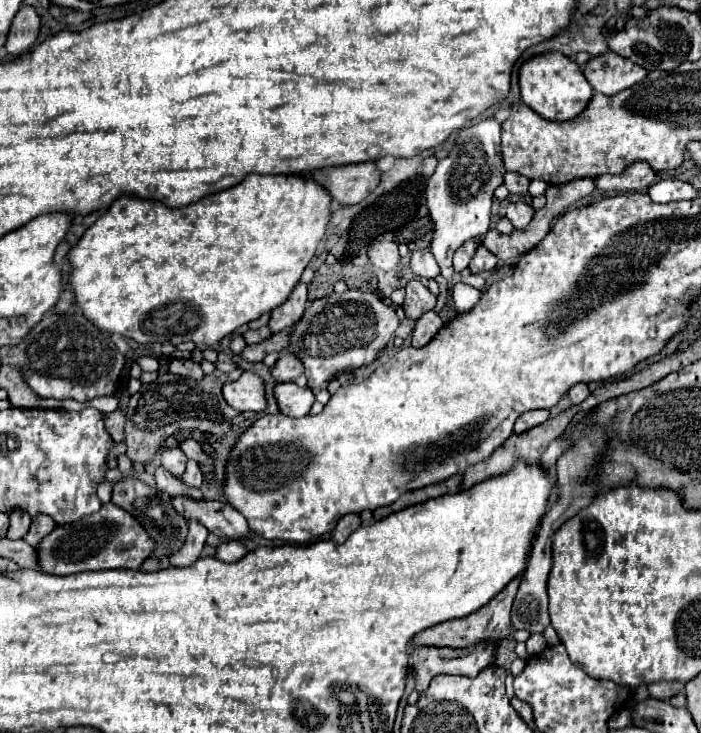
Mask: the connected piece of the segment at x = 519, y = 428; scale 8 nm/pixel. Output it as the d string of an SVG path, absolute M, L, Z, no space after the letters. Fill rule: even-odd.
M545 409L525 411L525 413L517 419L517 423L515 423L515 433L523 433L523 431L527 431L527 429L531 429L531 427L547 421L547 419L549 419L549 411L545 411Z

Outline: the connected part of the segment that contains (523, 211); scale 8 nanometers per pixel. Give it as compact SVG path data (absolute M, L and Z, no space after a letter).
M509 203L507 205L507 219L513 223L515 229L523 229L533 219L533 207L527 203Z

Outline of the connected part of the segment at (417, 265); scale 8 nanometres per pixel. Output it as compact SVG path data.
M415 251L411 257L411 267L419 277L425 277L425 279L437 279L441 271L431 251Z

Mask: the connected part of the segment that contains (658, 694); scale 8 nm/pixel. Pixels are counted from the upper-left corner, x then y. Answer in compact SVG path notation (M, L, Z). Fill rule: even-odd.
M657 681L649 685L649 695L653 699L671 699L673 695L683 691L683 683L681 681Z

